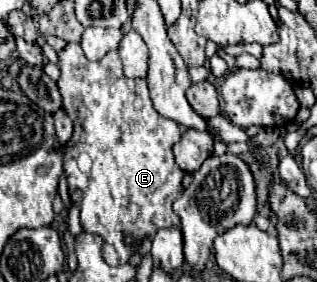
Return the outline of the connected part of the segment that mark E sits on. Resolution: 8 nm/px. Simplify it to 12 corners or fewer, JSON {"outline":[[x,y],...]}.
{"outline":[[117,51],[59,55],[71,201],[105,261],[179,227],[181,129]]}

